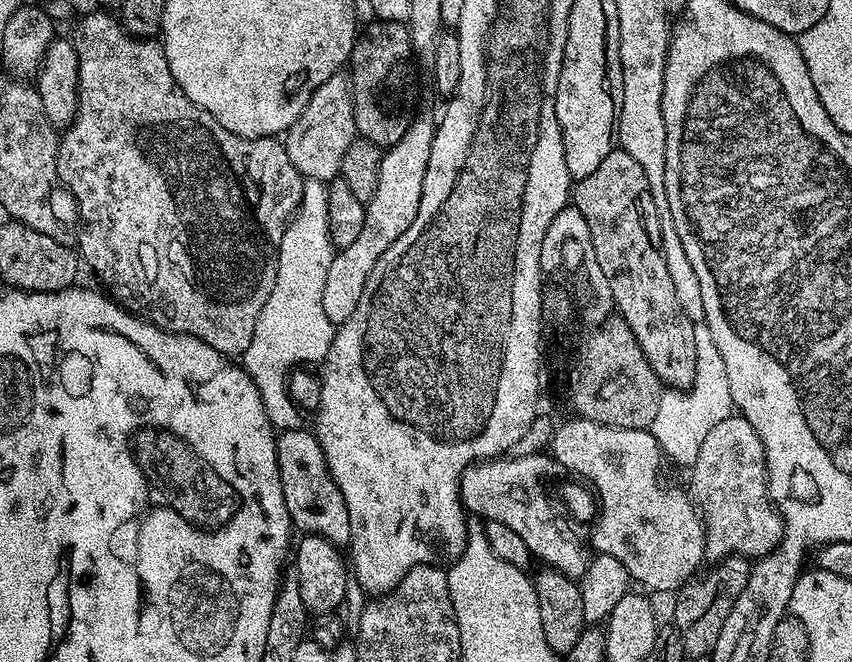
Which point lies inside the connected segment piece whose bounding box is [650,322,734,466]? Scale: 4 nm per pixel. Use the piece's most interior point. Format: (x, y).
(684, 417)

